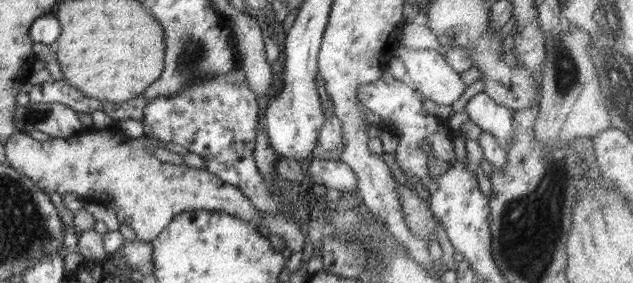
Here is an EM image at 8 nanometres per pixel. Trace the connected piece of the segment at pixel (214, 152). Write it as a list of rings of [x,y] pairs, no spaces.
[[[240,59],[233,68],[226,75],[193,82],[175,96],[152,99],[145,106],[141,125],[145,126],[145,135],[164,143],[173,142],[199,155],[205,161],[208,172],[239,188],[262,212],[275,213],[277,202],[253,159],[259,124],[257,100],[253,90],[249,90]]]

